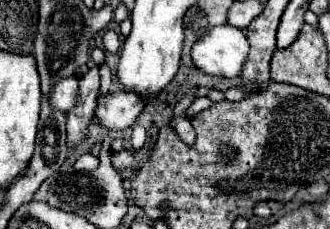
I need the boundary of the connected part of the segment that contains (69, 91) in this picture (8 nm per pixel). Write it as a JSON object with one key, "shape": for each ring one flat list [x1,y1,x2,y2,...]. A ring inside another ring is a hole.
{"shape":[[73,75,53,85,53,89,49,91,49,105,53,105,53,109,57,111,67,113,77,103,77,97,79,97,79,79]]}

